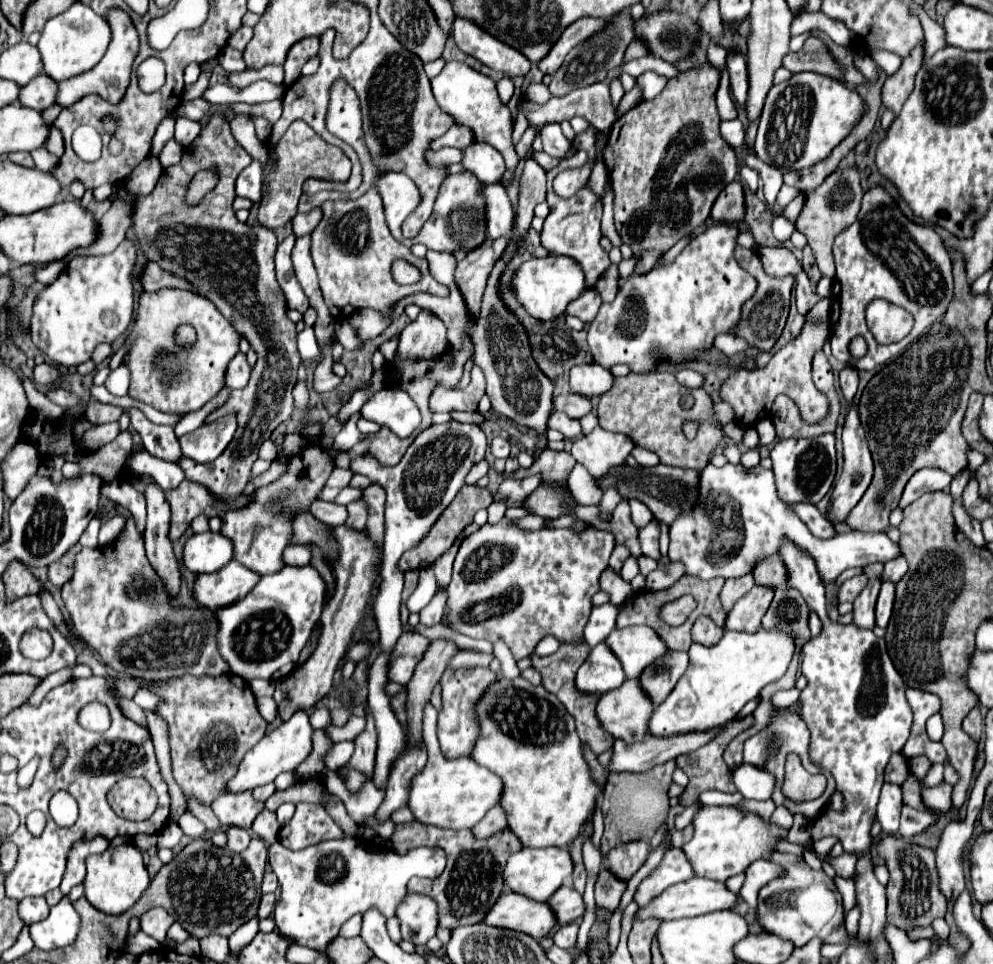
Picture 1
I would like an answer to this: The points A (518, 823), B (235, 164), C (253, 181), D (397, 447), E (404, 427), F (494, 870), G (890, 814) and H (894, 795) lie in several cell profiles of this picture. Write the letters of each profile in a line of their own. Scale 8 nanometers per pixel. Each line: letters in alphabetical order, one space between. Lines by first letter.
A
B
C
D
E
F
G H

